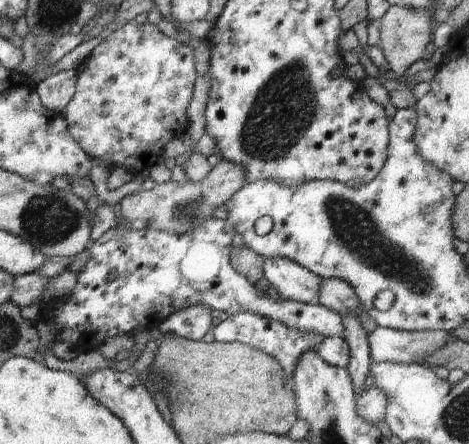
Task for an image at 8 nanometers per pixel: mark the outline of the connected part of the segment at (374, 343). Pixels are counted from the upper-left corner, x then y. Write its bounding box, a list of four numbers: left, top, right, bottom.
[369,326,450,363]

